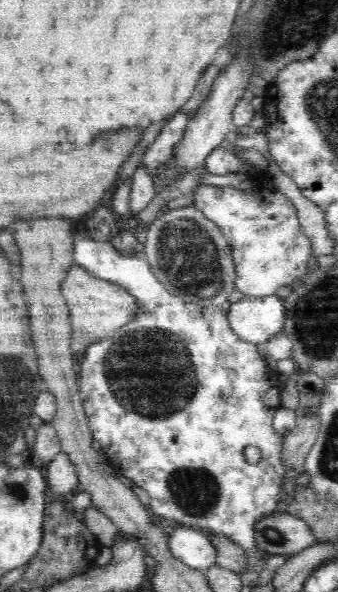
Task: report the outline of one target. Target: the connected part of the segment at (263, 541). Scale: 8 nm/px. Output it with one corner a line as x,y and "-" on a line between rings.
272,512
261,518
254,525
254,536
266,556
290,557
319,543
307,522
287,512

